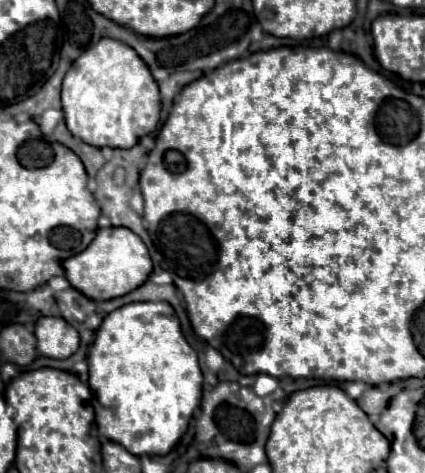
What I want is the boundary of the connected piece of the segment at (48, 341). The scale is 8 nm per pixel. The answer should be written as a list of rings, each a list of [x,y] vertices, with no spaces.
[[[40,317],[36,321],[38,353],[52,359],[68,359],[78,349],[78,331],[62,317]]]

